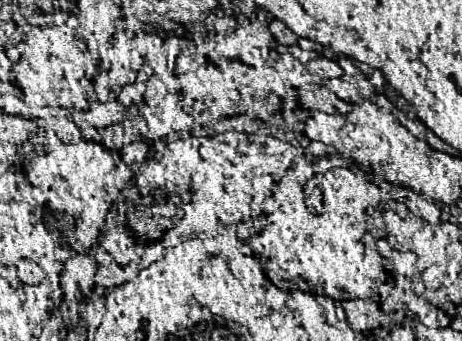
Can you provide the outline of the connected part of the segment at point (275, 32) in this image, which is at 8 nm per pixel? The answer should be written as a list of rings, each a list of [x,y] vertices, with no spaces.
[[[273,18],[273,20],[269,22],[269,34],[273,36],[275,42],[279,42],[279,44],[283,44],[283,46],[291,46],[291,44],[295,44],[295,40],[297,40],[297,36],[295,36],[281,20],[277,20],[277,18]]]

